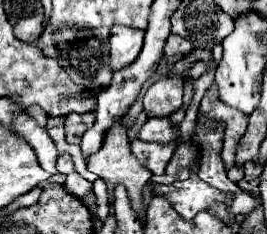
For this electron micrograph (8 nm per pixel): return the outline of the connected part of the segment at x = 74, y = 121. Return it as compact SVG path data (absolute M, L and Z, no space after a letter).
M94 112L92 114L68 114L66 116L66 140L70 144L78 144L84 130L90 128L94 122Z

